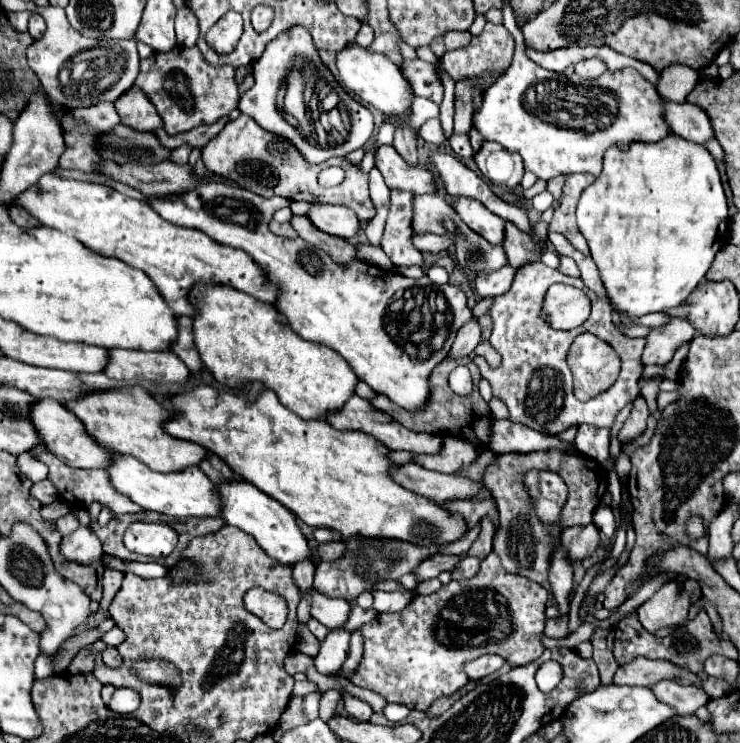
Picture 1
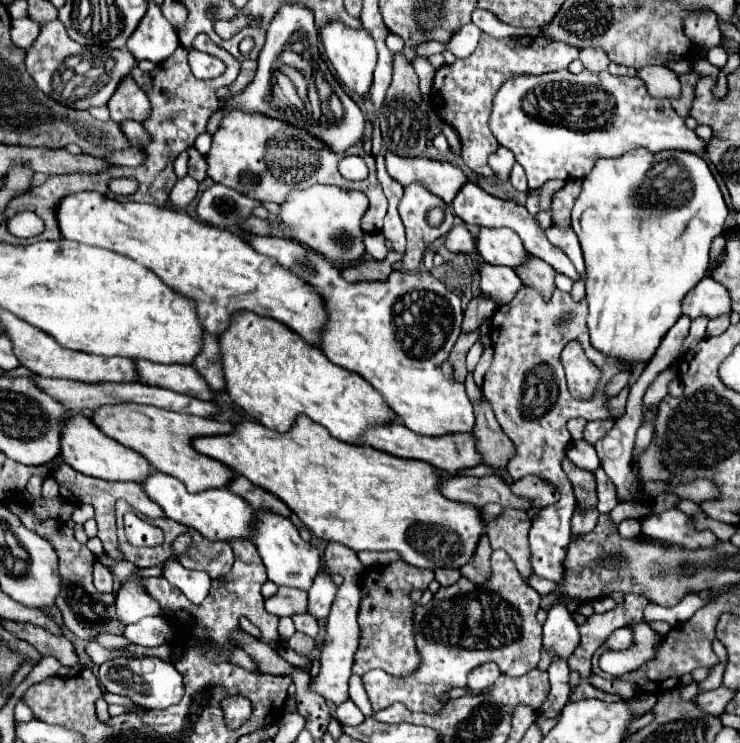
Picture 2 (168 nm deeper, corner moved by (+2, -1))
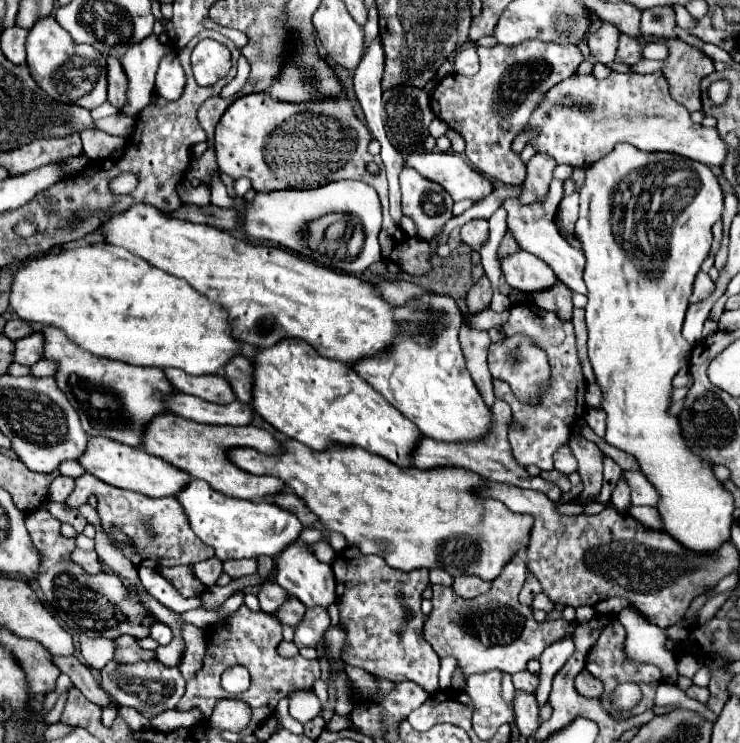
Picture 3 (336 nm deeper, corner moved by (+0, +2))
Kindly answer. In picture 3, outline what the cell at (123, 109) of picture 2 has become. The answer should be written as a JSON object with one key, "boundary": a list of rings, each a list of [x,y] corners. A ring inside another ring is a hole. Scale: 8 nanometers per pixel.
{"boundary":[[[116,57],[106,59],[106,79],[108,79],[108,101],[122,109],[126,105],[126,89],[128,89],[128,79],[126,73]]]}

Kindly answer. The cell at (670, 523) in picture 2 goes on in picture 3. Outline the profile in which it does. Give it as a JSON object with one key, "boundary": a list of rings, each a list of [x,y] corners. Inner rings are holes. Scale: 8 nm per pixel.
{"boundary":[[[630,507],[628,511],[634,519],[638,519],[640,523],[644,523],[646,527],[650,529],[662,529],[662,521],[660,521],[660,515],[654,507]]]}

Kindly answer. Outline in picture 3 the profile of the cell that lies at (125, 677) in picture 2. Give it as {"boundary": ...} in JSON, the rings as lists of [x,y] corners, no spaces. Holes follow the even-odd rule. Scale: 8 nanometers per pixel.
{"boundary":[[[110,661],[100,671],[100,677],[102,677],[102,689],[106,693],[110,693],[120,705],[134,707],[146,719],[152,719],[152,717],[160,715],[162,711],[176,709],[178,701],[184,695],[184,687],[186,687],[186,681],[182,679],[182,675],[176,667],[168,669],[160,661],[144,661],[144,663],[136,663],[136,665],[118,665],[118,663]]]}

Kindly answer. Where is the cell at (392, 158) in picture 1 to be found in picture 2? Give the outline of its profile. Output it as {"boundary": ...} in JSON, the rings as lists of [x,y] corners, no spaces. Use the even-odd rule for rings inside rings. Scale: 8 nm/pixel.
{"boundary":[[[392,152],[384,156],[384,162],[388,174],[396,178],[402,186],[420,184],[428,192],[442,198],[446,204],[454,200],[458,190],[468,180],[464,172],[450,162],[438,162],[430,158],[402,158]]]}

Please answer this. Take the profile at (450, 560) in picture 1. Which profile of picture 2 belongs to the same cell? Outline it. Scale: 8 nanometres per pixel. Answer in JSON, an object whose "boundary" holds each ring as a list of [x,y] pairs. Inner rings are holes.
{"boundary":[[[402,560],[386,564],[380,572],[366,572],[360,578],[362,602],[358,624],[362,630],[360,646],[354,654],[354,674],[362,676],[372,668],[380,668],[394,676],[406,676],[418,668],[418,652],[412,634],[412,602],[408,600],[410,590],[426,590],[434,580],[434,570],[422,570],[408,566]]]}

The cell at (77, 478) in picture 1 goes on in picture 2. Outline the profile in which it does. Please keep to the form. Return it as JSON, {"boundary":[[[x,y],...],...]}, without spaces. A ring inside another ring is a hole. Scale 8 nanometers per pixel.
{"boundary":[[[60,464],[52,476],[56,478],[56,482],[60,484],[60,496],[64,500],[68,500],[70,504],[90,504],[96,510],[96,522],[98,522],[98,538],[104,544],[104,552],[110,554],[116,560],[122,560],[124,556],[116,550],[116,510],[114,504],[118,498],[124,498],[132,508],[136,508],[138,512],[146,514],[148,518],[162,518],[164,512],[160,510],[158,504],[154,504],[142,490],[140,484],[136,482],[108,482],[108,480],[100,480],[100,478],[92,478],[92,476],[84,476],[76,470],[72,470],[66,464]]]}

